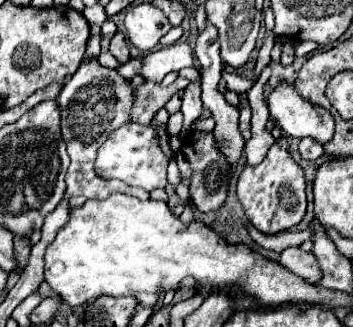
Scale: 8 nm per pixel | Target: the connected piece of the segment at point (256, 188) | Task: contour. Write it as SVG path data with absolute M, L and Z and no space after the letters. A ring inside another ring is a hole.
M281 137L267 153L267 157L259 165L247 165L239 177L237 183L237 197L245 209L247 219L267 235L285 231L293 225L297 225L307 209L305 199L305 177L303 169L291 159L289 155L289 143L285 137Z

